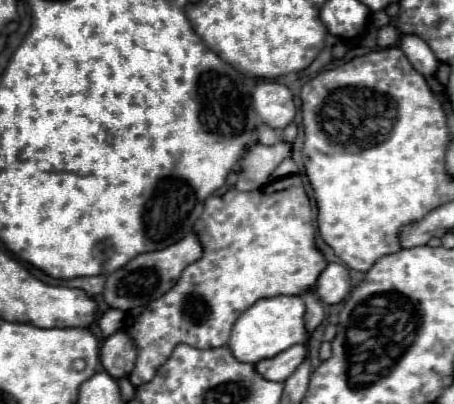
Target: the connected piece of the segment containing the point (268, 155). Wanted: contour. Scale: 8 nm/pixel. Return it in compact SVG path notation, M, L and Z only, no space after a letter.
M278 142L274 146L256 144L242 158L242 170L236 182L238 190L258 190L270 182L276 166L290 154L290 144Z

